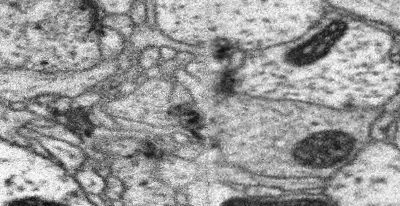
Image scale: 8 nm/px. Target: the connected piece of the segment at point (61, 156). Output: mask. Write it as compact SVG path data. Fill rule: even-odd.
M21 126L17 131L24 139L34 138L34 140L39 141L47 154L57 160L57 163L62 166L68 176L73 177L85 164L85 158L83 158L80 146L71 146L71 144L63 140L41 136L36 131L24 126Z

